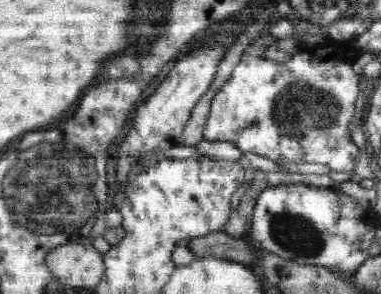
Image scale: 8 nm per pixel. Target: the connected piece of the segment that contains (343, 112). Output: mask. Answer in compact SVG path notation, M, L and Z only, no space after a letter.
M264 33L253 40L242 53L232 76L212 98L208 119L205 121L204 140L229 141L243 152L250 151L274 162L322 163L332 171L353 174L360 151L350 136L348 125L356 115L360 81L354 72L352 61L360 49L356 49L355 42L342 45L338 40L329 39L327 43L316 45L311 50L302 49L289 60L276 64L264 58L264 49L274 43L278 43L278 38Z

